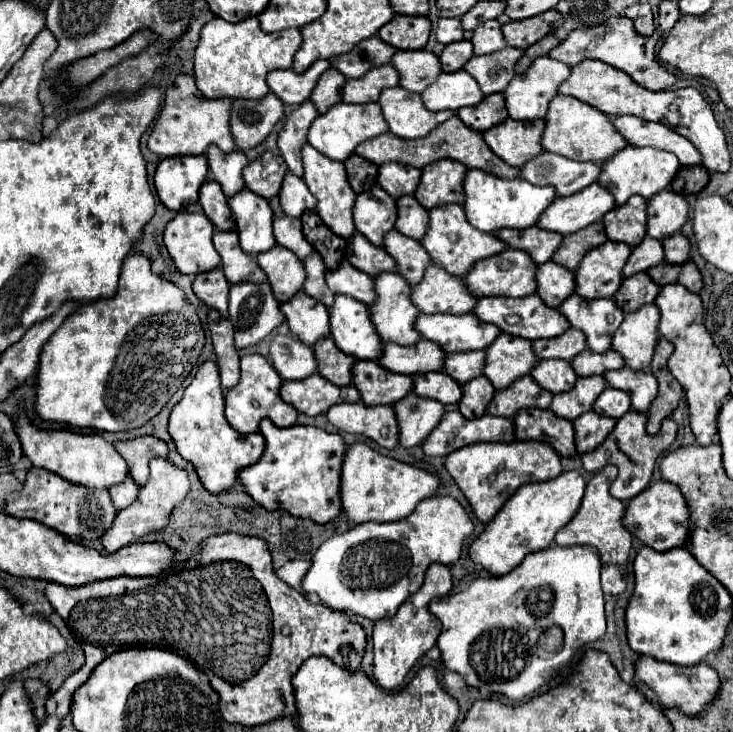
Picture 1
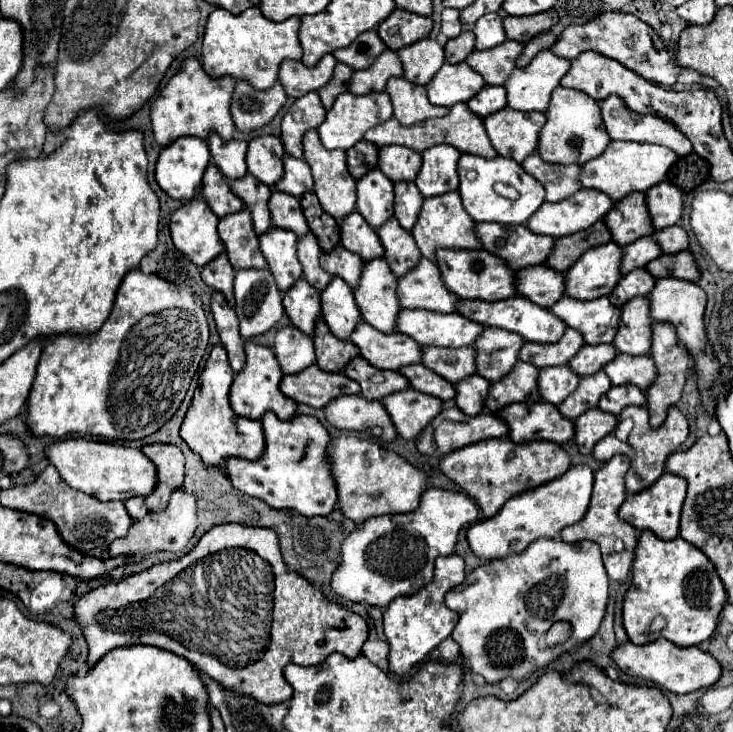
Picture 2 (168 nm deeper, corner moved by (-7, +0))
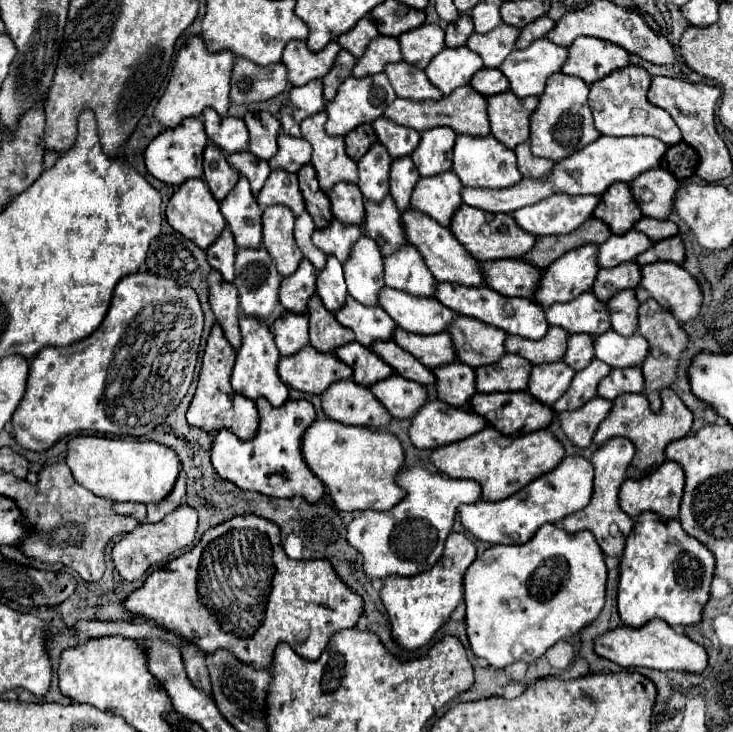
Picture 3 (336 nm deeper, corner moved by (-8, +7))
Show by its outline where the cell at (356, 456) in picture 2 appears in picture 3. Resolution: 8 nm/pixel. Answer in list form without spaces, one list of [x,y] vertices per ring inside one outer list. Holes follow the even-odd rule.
[[[316,420],[302,438],[302,456],[308,468],[324,482],[334,504],[342,512],[362,510],[390,510],[404,498],[404,490],[396,484],[396,476],[404,470],[404,452],[396,436],[386,432],[374,432],[364,426],[344,426],[336,420]]]

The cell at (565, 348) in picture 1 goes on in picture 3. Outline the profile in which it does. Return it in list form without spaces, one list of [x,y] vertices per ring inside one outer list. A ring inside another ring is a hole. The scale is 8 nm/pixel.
[[[550,326],[544,340],[528,340],[528,338],[522,338],[522,336],[508,336],[506,350],[530,360],[532,364],[558,362],[566,354],[568,336],[570,334],[564,328]]]

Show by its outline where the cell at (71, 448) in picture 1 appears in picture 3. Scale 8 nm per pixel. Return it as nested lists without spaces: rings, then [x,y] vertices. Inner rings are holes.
[[[76,436],[68,442],[66,464],[76,482],[96,496],[114,502],[160,502],[172,490],[180,472],[178,454],[158,442],[114,440],[104,436]]]

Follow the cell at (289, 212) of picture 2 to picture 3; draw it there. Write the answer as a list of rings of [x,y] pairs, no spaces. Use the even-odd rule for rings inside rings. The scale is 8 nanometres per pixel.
[[[274,170],[268,176],[268,180],[256,200],[262,208],[282,204],[282,206],[288,206],[294,212],[294,216],[300,216],[304,212],[302,194],[298,188],[298,178],[292,176],[290,172],[284,172],[284,170]]]

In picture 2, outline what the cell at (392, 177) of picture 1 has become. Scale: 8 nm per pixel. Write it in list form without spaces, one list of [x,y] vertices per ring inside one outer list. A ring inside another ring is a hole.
[[[387,145],[379,149],[379,169],[395,181],[413,181],[419,173],[421,153],[411,151],[409,147]]]

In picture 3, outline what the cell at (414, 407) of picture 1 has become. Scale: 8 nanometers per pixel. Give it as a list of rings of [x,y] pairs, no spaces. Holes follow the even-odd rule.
[[[392,374],[388,380],[382,380],[380,384],[374,384],[370,390],[398,420],[412,418],[428,402],[424,386],[412,380],[404,380],[396,374]]]

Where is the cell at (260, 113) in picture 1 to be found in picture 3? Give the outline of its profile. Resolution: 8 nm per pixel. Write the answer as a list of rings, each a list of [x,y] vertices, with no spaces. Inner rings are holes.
[[[236,58],[232,72],[232,90],[230,100],[236,106],[268,102],[282,94],[288,86],[284,64],[270,64],[268,68],[260,68],[250,60]]]

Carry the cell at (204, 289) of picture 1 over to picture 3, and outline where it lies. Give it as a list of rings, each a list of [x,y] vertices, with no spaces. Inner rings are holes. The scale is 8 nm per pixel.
[[[228,228],[220,234],[220,238],[206,250],[208,256],[208,264],[218,270],[226,282],[234,280],[234,256],[236,256],[236,246],[234,246],[234,238],[232,232],[228,232]]]

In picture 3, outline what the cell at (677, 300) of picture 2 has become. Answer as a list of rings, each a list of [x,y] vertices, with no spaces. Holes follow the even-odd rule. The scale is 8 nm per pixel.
[[[656,262],[656,264],[648,264],[642,266],[642,282],[634,288],[636,296],[640,302],[646,300],[656,300],[662,308],[666,308],[678,322],[690,322],[700,314],[702,302],[704,302],[704,292],[698,284],[698,280],[686,272],[680,264],[672,264],[672,262]]]

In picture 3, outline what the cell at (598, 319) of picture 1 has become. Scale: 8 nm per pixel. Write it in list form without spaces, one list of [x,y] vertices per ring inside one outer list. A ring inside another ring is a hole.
[[[584,292],[576,300],[556,302],[546,308],[546,320],[550,326],[560,326],[570,334],[586,332],[600,336],[612,328],[610,310],[592,292]]]

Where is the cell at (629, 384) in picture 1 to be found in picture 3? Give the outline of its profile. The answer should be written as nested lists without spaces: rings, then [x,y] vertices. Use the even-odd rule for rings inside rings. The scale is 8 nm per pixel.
[[[610,330],[608,334],[596,338],[596,358],[608,364],[610,368],[642,366],[646,356],[648,344],[640,334],[624,338],[614,330]]]

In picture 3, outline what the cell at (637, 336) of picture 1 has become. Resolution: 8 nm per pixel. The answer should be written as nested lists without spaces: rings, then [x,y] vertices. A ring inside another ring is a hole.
[[[622,290],[612,300],[608,300],[608,308],[612,310],[612,330],[620,336],[634,336],[638,330],[638,308],[634,290]]]

